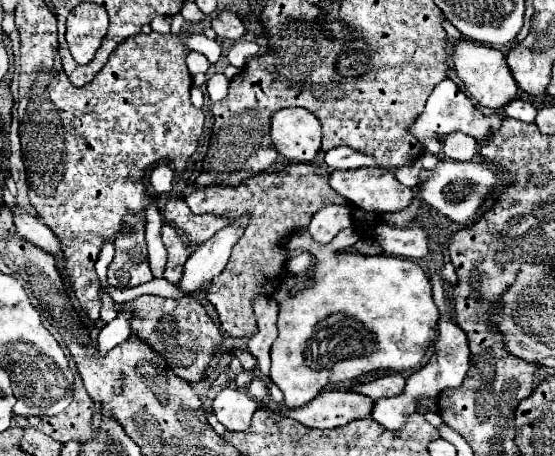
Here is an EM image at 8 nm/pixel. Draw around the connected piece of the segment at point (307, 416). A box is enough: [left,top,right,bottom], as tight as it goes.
[268,382,372,428]

